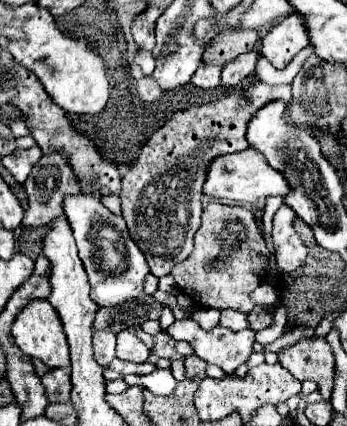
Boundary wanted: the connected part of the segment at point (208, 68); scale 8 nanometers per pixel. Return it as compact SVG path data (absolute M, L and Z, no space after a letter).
M201 65L199 71L195 71L195 75L191 77L191 85L201 87L201 89L215 89L219 85L221 79L221 67L217 65Z

